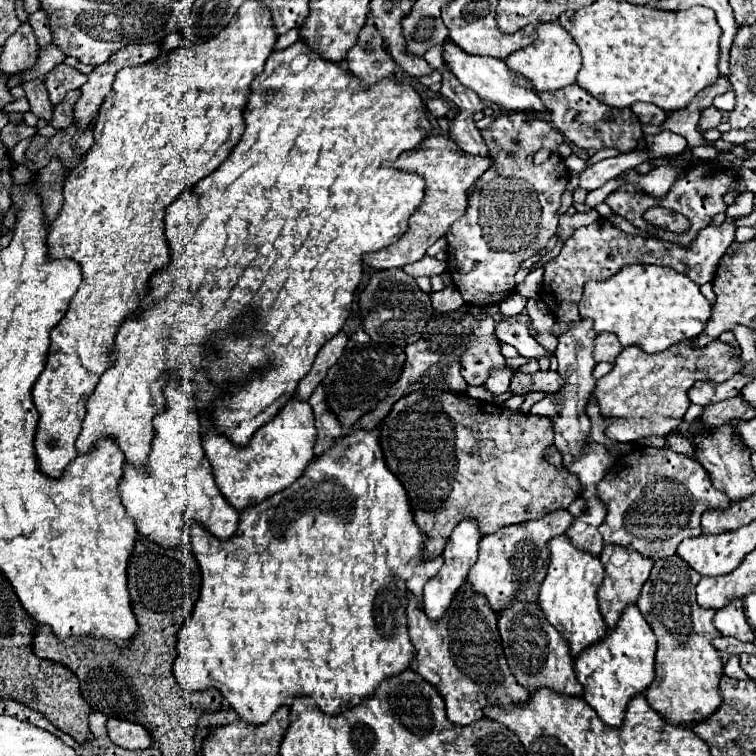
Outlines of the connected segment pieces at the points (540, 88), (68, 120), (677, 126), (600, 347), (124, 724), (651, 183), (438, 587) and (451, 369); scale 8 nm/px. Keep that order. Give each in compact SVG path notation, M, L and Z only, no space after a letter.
M558 22L540 24L536 30L538 30L538 38L534 44L506 58L510 72L524 76L532 84L532 88L536 88L536 92L544 92L544 90L556 92L560 88L574 84L576 72L580 70L580 50L574 44L572 36Z
M70 90L70 92L66 94L64 102L54 108L54 118L52 118L50 124L52 124L56 130L64 130L64 128L68 128L68 126L74 122L72 108L74 108L74 104L76 104L78 98L80 98L80 90Z
M718 78L718 82L710 88L706 88L704 92L700 92L700 96L696 96L696 100L692 100L692 104L688 104L684 110L676 110L676 112L670 112L666 116L662 126L664 130L670 130L686 138L688 146L698 147L698 146L712 146L716 149L732 150L735 146L728 142L724 142L721 138L713 144L709 144L702 134L697 131L698 120L700 120L700 112L704 108L710 108L712 106L712 100L714 96L722 94L728 90L728 80L726 78Z
M600 334L596 336L596 346L594 346L594 360L596 362L614 362L618 352L622 350L622 344L614 334Z
M110 718L106 728L108 728L108 738L120 748L144 750L144 748L148 748L152 744L150 734L140 724L134 724L134 722L128 722L128 720Z
M664 164L658 166L656 170L648 172L648 174L636 174L634 170L626 172L626 182L632 182L636 186L640 186L644 192L648 192L654 198L662 198L670 186L676 182L676 178L680 178L686 170L682 166L672 166L672 164Z
M462 520L454 528L454 532L452 532L452 536L450 536L450 540L446 544L446 550L442 554L444 564L442 564L440 572L432 580L428 580L428 584L424 588L424 612L426 612L426 616L430 620L440 620L444 616L444 612L450 608L452 596L456 596L456 592L464 584L464 580L466 580L472 564L476 562L478 542L480 542L480 532L478 532L478 524L474 520Z
M452 362L452 364L448 366L448 372L446 372L446 386L448 386L448 390L458 392L458 394L468 388L466 380L464 380L462 374L460 374L460 364L458 364L458 362Z

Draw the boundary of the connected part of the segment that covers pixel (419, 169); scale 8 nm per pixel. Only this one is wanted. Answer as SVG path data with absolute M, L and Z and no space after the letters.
M428 136L416 148L402 152L396 160L396 170L420 174L420 178L424 178L426 182L424 200L410 216L408 230L404 232L404 236L378 252L364 254L362 262L378 270L388 270L388 268L402 268L410 262L424 258L428 246L432 246L438 238L442 238L450 230L450 226L464 216L468 206L468 188L478 180L482 172L490 168L490 164L492 164L490 158L462 154L462 150L458 150L458 146L444 136Z

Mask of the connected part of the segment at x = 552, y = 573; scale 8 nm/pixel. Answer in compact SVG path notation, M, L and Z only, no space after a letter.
M556 536L550 542L550 568L540 588L540 608L546 620L568 642L572 658L580 656L588 644L596 644L596 640L604 638L608 632L596 600L596 588L600 580L604 580L604 566L596 556L576 550L568 536Z

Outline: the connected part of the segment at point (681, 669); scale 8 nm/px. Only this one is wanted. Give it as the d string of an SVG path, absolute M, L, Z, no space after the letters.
M676 554L666 560L656 560L638 600L642 616L658 638L656 680L646 690L646 700L672 726L692 726L694 722L706 720L722 704L718 688L722 658L712 646L712 640L718 638L720 632L716 632L712 624L714 612L700 608L696 602L694 588L700 578L702 576L688 568Z

